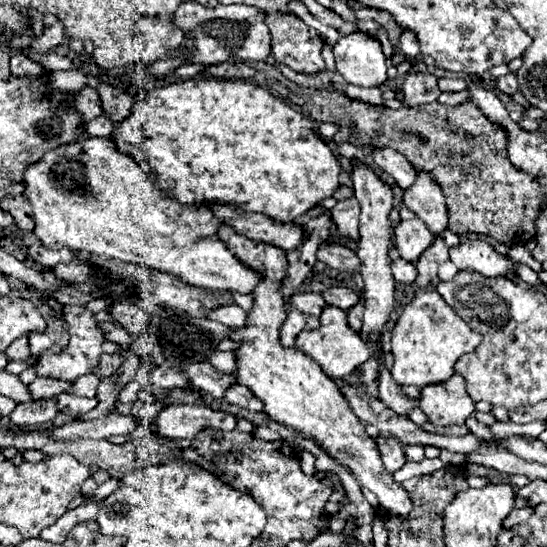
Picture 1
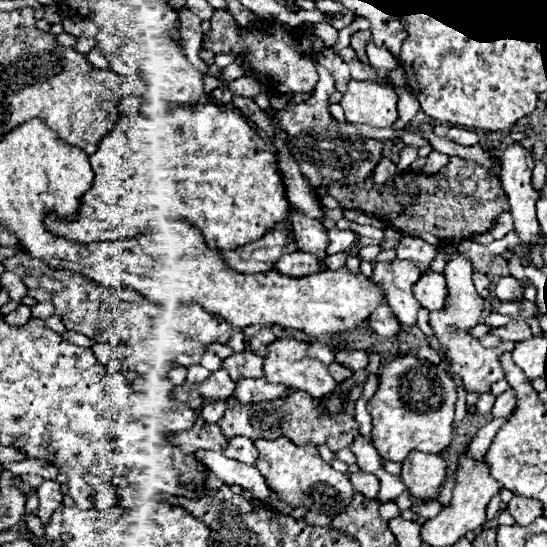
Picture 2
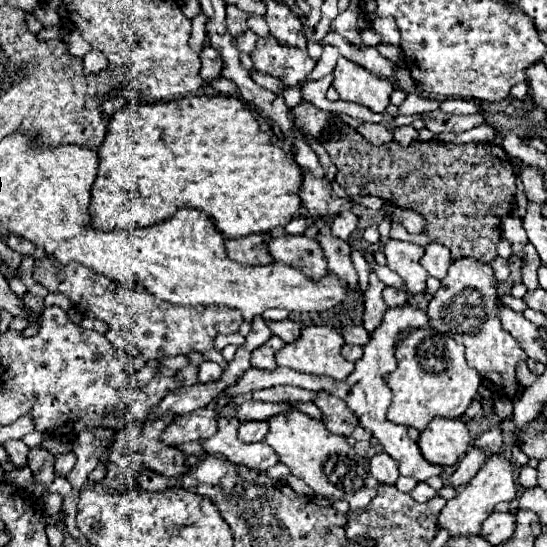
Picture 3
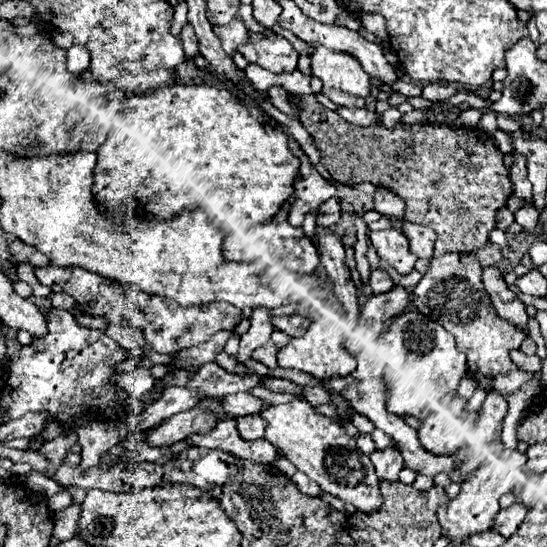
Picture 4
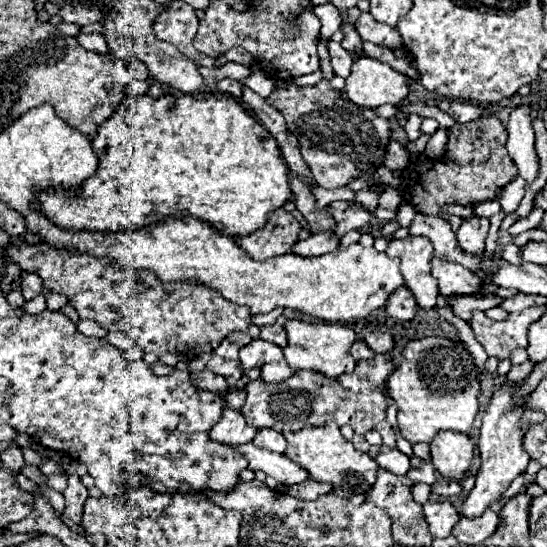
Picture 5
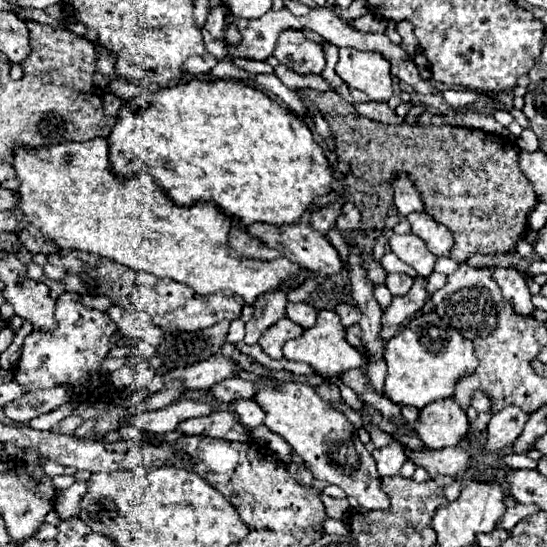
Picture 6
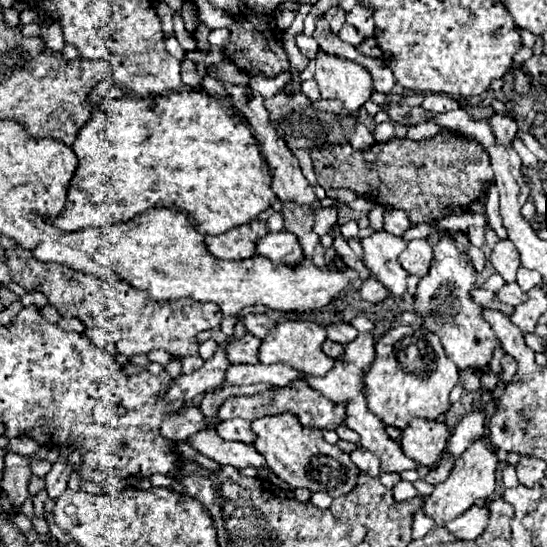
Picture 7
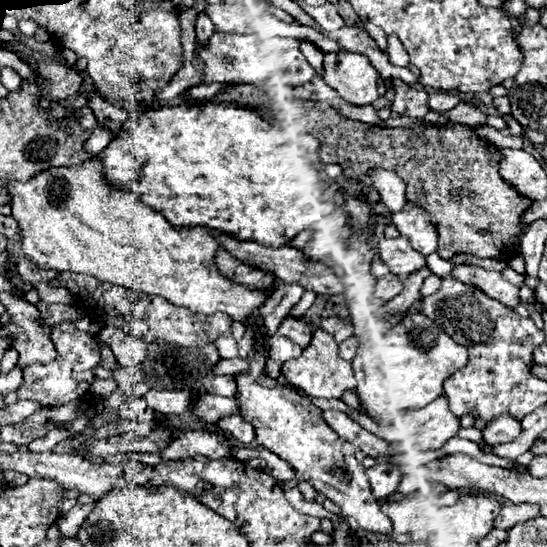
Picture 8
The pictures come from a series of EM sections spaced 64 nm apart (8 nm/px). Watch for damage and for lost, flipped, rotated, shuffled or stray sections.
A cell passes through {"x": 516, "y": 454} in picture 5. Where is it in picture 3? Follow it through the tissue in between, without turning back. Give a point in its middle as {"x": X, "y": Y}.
{"x": 474, "y": 502}

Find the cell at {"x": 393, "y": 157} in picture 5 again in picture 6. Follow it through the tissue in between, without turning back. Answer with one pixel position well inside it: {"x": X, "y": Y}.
{"x": 382, "y": 113}

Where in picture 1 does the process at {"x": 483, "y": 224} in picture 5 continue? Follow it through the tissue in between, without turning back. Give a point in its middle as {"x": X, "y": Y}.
{"x": 518, "y": 364}

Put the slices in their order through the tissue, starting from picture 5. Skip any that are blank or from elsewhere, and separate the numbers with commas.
5, 2, 7, 3, 4, 6, 8, 1

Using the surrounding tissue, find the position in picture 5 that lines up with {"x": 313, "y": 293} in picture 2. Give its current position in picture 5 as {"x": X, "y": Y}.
{"x": 326, "y": 276}

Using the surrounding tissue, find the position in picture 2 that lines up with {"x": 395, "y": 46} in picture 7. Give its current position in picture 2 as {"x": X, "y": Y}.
{"x": 422, "y": 75}

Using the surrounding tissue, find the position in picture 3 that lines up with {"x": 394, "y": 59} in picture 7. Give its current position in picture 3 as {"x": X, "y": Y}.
{"x": 419, "y": 64}

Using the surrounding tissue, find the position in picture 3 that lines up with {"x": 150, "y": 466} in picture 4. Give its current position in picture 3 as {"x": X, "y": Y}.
{"x": 147, "y": 467}

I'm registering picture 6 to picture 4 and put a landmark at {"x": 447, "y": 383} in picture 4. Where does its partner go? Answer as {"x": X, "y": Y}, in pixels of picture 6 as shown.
{"x": 462, "y": 387}

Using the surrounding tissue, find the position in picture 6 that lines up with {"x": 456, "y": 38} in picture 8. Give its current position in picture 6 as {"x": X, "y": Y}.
{"x": 471, "y": 35}

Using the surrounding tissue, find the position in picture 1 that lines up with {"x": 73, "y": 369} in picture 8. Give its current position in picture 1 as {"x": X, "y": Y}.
{"x": 85, "y": 347}

